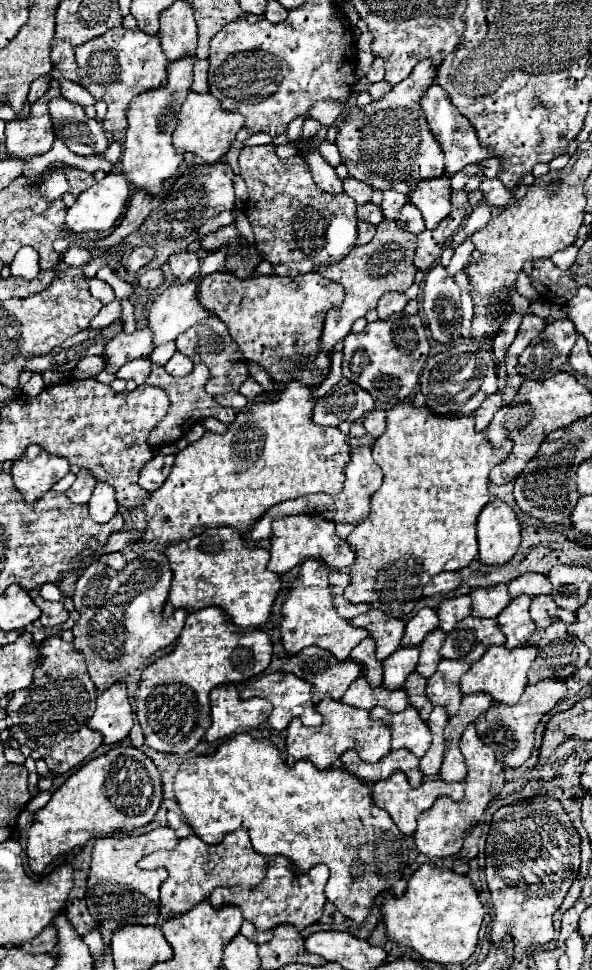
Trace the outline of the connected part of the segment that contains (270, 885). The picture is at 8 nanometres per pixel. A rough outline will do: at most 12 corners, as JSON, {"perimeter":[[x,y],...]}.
{"perimeter":[[278,855],[252,889],[220,887],[256,929],[322,917],[328,867],[302,873]]}

